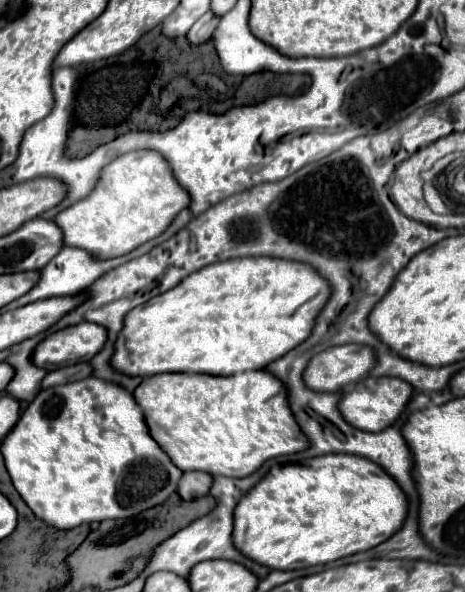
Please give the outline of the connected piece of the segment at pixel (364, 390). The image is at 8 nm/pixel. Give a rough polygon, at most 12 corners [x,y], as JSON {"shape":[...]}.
{"shape":[[369,376],[339,410],[355,428],[379,432],[415,392],[401,378]]}

